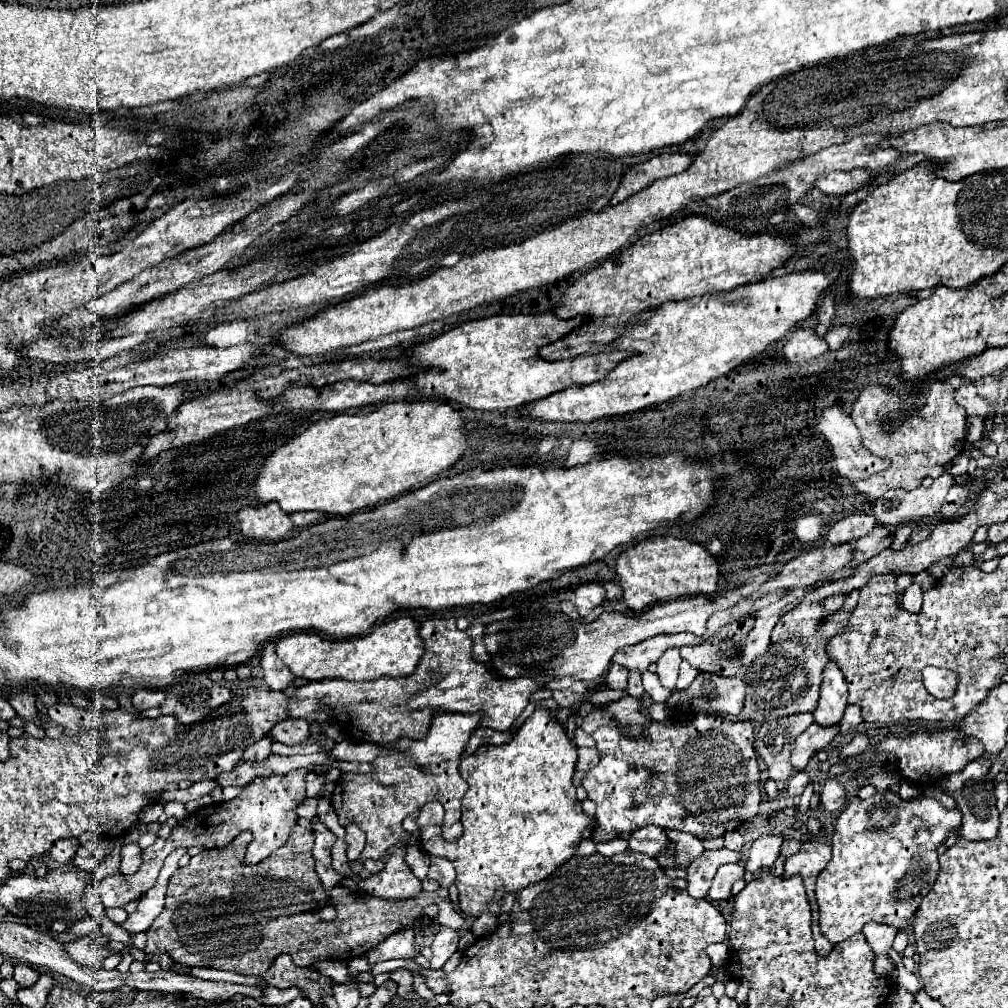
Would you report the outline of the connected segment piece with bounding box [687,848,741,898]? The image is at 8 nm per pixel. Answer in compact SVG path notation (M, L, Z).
M727 848L721 850L707 850L705 854L697 856L689 868L687 868L687 892L693 898L705 898L709 888L711 888L711 880L717 872L719 866L727 864L727 862L741 862L741 854L739 852L731 852Z

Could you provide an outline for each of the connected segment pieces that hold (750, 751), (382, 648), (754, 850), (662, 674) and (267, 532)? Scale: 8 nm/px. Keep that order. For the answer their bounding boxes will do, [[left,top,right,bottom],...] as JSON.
[[583,710,761,842],[277,618,423,680],[745,834,783,872],[657,648,681,690],[239,502,293,540]]

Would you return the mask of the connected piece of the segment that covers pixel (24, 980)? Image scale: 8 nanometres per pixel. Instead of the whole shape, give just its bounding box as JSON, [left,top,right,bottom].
[13,964,39,988]

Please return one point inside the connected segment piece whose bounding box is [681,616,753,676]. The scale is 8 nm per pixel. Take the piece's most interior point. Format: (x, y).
(721, 654)

